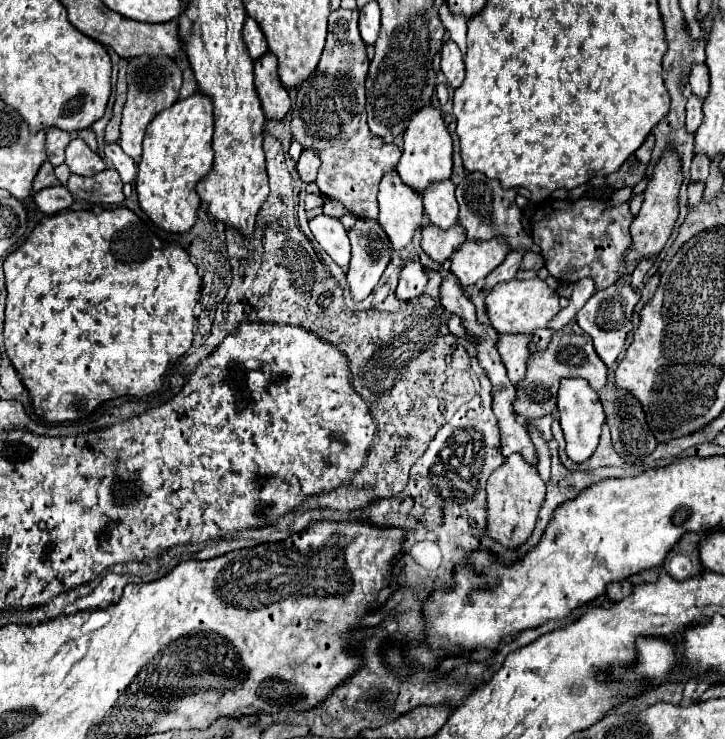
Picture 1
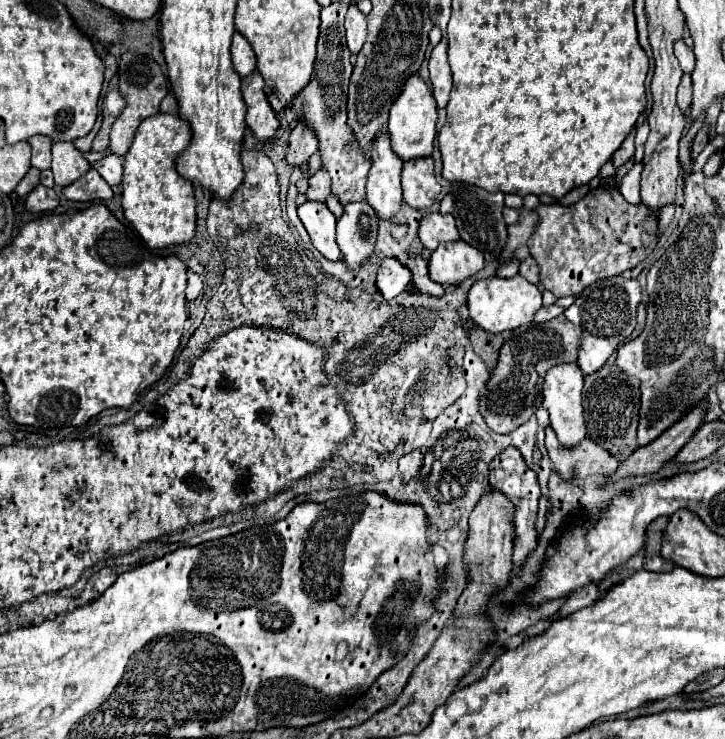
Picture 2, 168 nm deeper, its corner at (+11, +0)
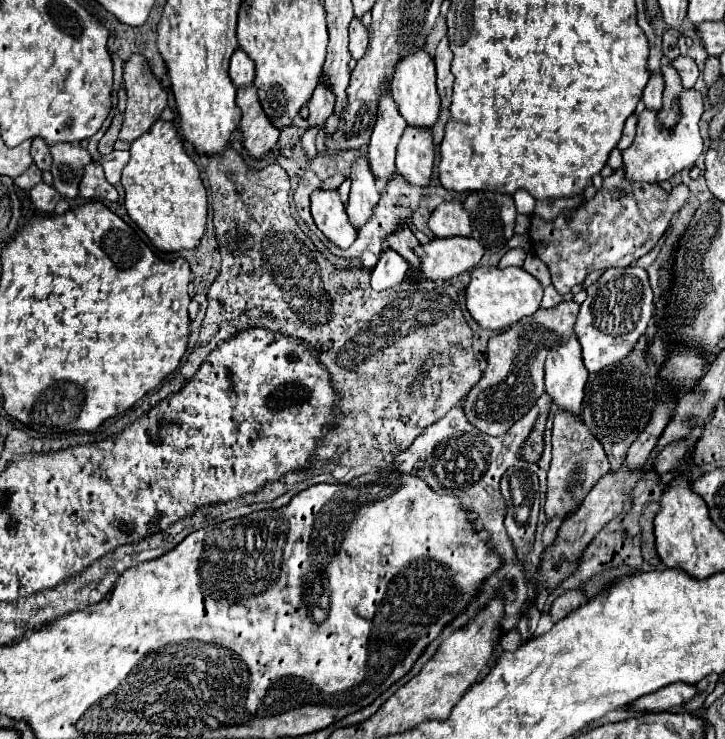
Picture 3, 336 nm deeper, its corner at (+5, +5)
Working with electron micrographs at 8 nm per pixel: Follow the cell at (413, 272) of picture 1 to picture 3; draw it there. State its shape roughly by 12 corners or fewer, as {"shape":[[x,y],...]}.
{"shape":[[386,247],[370,273],[374,291],[404,281],[404,257]]}

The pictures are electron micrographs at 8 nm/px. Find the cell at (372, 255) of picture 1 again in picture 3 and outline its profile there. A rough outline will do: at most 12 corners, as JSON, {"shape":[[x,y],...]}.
{"shape":[[366,157],[352,161],[346,211],[356,227],[380,199]]}

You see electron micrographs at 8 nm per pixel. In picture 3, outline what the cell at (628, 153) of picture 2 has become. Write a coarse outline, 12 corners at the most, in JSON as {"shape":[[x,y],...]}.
{"shape":[[630,115],[622,129],[618,149],[624,151],[636,135],[636,115]]}

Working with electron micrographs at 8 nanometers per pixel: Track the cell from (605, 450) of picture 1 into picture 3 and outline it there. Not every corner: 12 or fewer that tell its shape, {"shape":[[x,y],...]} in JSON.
{"shape":[[560,409],[546,519],[564,519],[610,471],[600,441]]}

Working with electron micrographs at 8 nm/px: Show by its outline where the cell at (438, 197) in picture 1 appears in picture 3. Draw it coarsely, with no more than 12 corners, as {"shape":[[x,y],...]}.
{"shape":[[406,125],[396,169],[418,187],[430,185],[432,129]]}

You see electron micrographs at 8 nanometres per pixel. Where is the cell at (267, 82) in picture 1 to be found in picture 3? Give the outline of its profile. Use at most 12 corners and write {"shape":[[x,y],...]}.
{"shape":[[254,85],[238,89],[242,145],[262,159],[280,131],[262,113]]}

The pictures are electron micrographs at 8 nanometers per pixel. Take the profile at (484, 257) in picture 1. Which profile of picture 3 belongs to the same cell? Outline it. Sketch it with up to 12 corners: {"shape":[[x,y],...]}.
{"shape":[[472,237],[418,245],[426,279],[448,281],[476,267],[484,249]]}

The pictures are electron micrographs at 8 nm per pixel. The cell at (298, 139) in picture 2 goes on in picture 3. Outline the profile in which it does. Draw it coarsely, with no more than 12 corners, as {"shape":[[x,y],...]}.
{"shape":[[320,77],[308,103],[308,123],[324,127],[334,111],[332,89]]}

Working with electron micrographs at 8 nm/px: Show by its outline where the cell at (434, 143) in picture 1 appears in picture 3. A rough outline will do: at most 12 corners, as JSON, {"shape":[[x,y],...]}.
{"shape":[[426,49],[402,57],[390,83],[408,125],[438,119],[436,69]]}

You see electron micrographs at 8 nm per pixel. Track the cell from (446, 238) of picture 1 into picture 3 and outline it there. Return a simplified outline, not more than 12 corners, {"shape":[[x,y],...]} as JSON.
{"shape":[[460,201],[440,203],[428,223],[436,237],[470,237]]}

